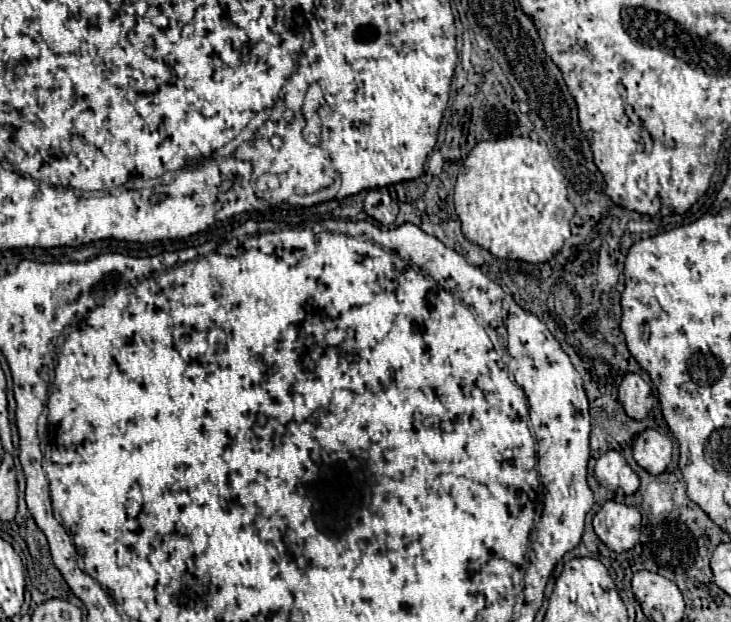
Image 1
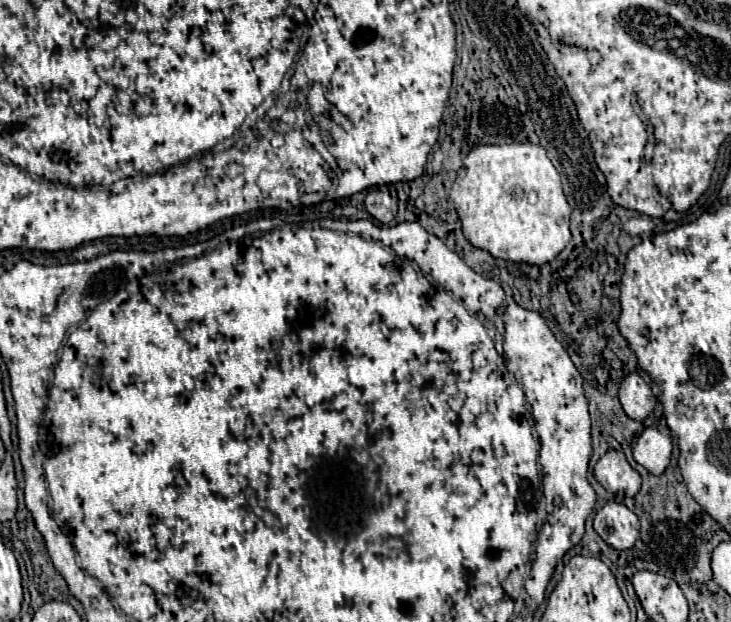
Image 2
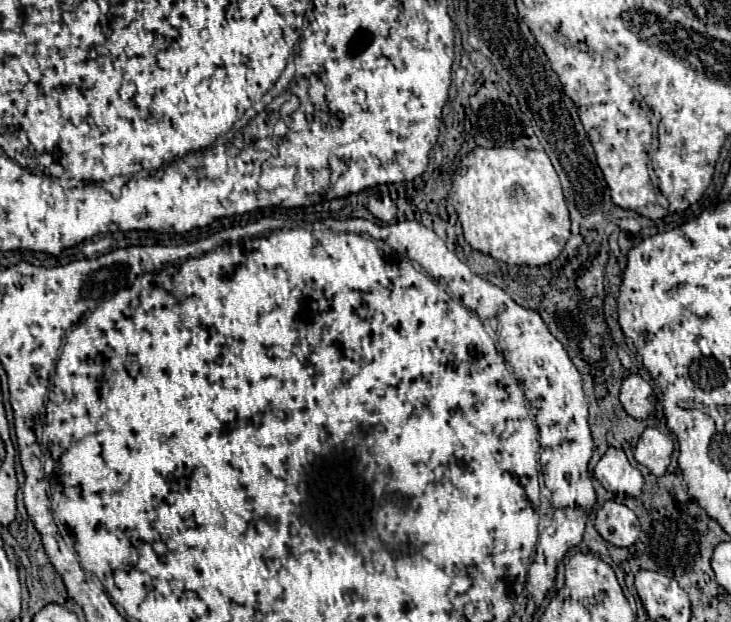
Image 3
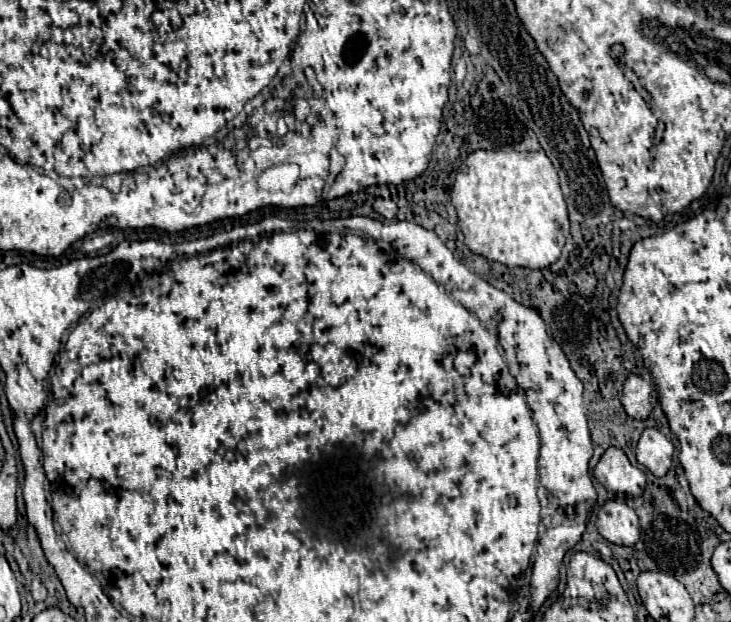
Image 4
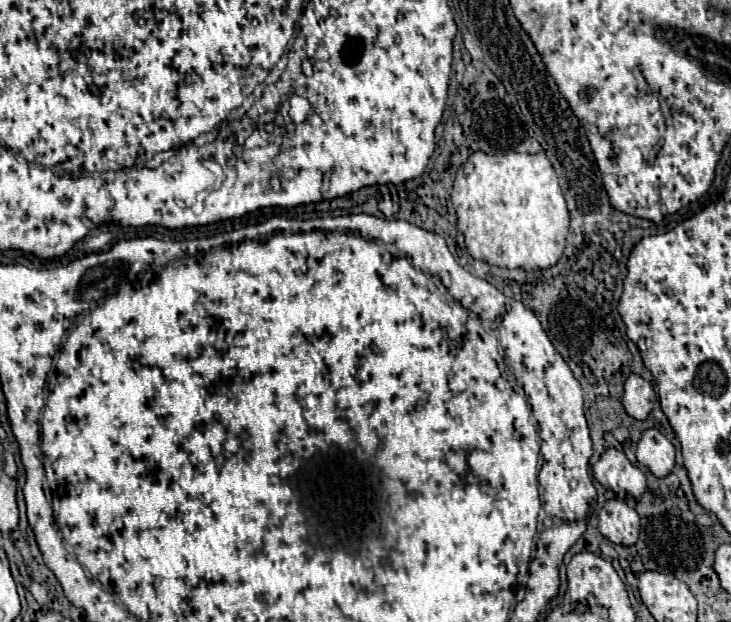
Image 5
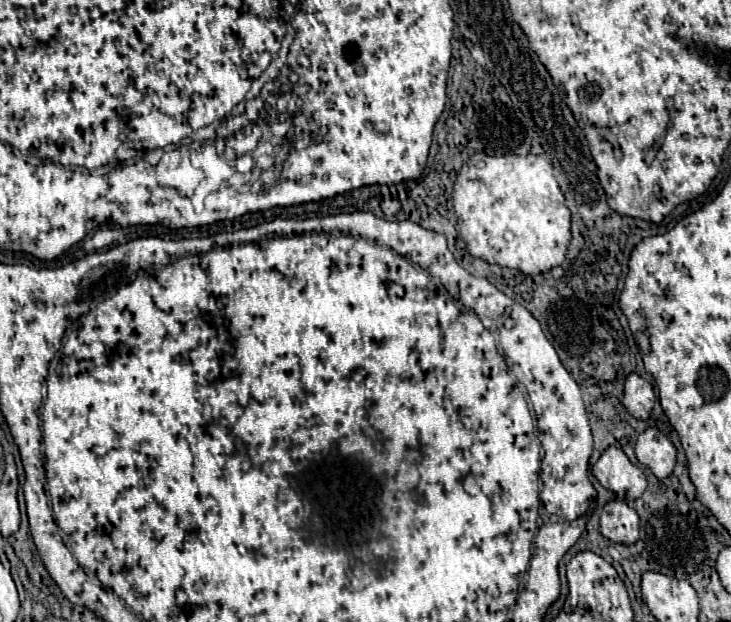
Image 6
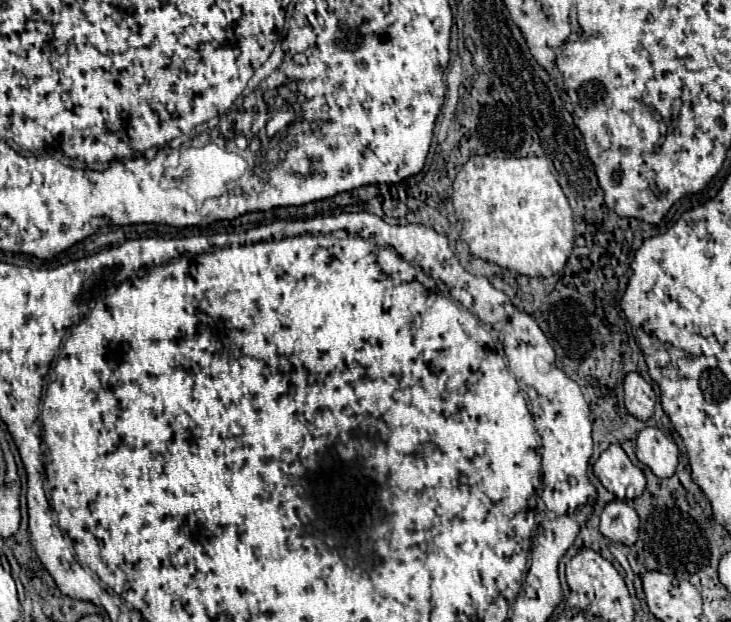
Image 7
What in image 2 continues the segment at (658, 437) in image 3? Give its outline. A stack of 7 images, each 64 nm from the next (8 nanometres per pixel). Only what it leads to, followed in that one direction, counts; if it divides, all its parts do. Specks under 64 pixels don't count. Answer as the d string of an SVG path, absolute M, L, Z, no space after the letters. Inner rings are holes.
M646 428L634 446L634 460L656 476L660 476L670 464L670 454L672 454L670 436L658 432L656 428Z

